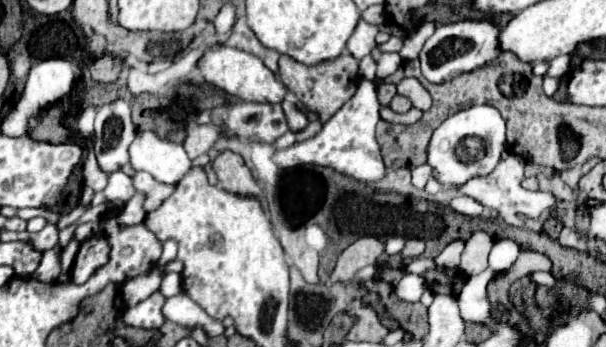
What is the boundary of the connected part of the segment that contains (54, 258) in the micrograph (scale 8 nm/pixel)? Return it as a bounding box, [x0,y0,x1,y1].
[34,244,60,282]

